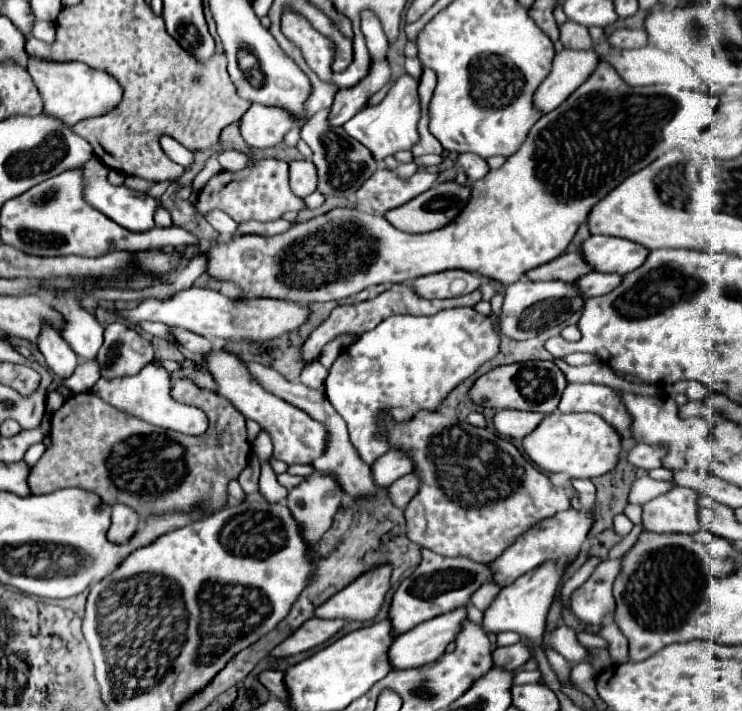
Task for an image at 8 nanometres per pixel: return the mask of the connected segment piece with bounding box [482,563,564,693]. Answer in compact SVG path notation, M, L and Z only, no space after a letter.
M546 563L546 565L540 565L532 571L528 571L526 575L518 577L510 587L504 587L498 597L490 603L490 607L484 611L484 617L482 617L482 629L486 633L502 633L502 631L514 631L514 633L520 633L522 637L528 637L536 643L536 661L538 661L538 669L542 671L546 683L550 689L554 689L556 693L560 693L560 685L556 681L556 675L554 671L548 667L546 663L546 657L540 653L540 643L542 643L542 633L544 633L544 627L546 627L546 613L550 611L550 605L554 601L554 593L556 593L556 587L560 583L560 577L562 577L564 569L560 565L554 565L554 563Z

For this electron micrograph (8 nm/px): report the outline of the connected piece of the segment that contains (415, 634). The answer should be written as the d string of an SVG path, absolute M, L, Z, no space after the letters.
M464 607L454 609L454 611L446 613L446 615L438 615L438 617L430 619L430 621L426 621L426 623L420 623L414 629L410 629L410 631L406 631L402 635L396 635L392 645L388 647L388 661L390 661L392 669L410 669L410 667L420 667L420 665L436 661L444 653L446 645L456 639L456 633L458 633L460 623L462 623L464 617L466 617Z

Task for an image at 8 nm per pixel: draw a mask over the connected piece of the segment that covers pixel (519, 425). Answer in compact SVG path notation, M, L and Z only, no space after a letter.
M496 411L494 413L494 429L504 439L524 439L526 433L530 433L542 419L542 413L530 413L530 411Z

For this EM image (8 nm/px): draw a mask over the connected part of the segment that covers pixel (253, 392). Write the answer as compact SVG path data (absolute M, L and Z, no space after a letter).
M212 349L206 355L206 369L214 375L218 383L218 393L224 395L246 419L254 419L262 429L266 429L272 435L274 443L274 457L288 463L288 465L310 465L314 459L322 457L322 451L326 451L326 425L322 421L314 421L308 413L302 413L302 409L292 407L290 403L278 399L272 393L266 393L248 373L246 365L242 365L236 355Z

